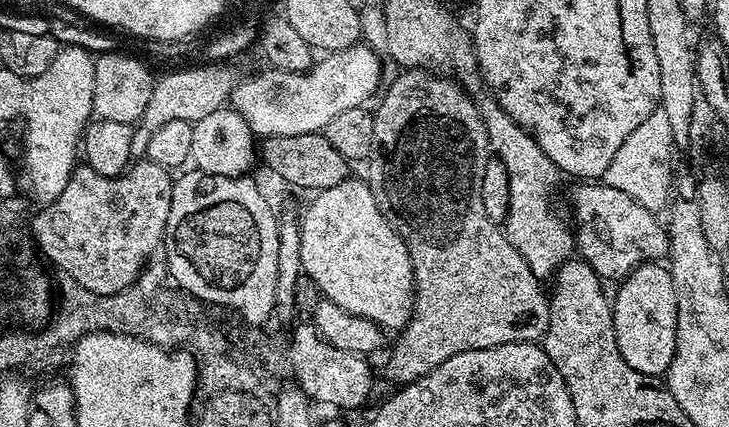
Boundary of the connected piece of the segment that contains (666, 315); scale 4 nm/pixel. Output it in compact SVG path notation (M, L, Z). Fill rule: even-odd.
M660 262L640 264L619 281L618 287L616 296L614 292L611 297L618 350L638 374L663 377L674 358L678 322L678 302L671 271Z

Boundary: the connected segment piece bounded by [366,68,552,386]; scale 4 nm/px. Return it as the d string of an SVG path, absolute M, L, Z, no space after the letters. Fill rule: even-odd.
M410 68L401 71L394 78L392 84L383 89L383 92L379 97L380 105L374 108L372 118L374 134L366 157L366 165L368 164L366 183L374 194L374 202L378 202L378 210L384 215L386 222L390 222L392 229L400 235L402 242L406 244L406 250L412 263L412 277L416 287L416 294L412 298L412 316L408 325L397 335L400 337L397 338L396 345L392 348L392 357L389 358L388 365L384 368L392 386L403 386L430 374L430 370L434 370L439 364L446 362L446 358L450 358L454 354L462 354L466 350L482 350L503 344L539 341L548 331L548 324L552 321L552 309L549 293L540 285L543 284L541 277L532 273L526 258L522 258L522 254L518 254L518 250L514 250L503 227L497 221L496 224L492 221L492 216L488 213L487 206L484 205L484 196L480 193L480 163L483 162L484 152L487 153L489 147L488 131L484 120L480 117L479 103L475 99L472 101L468 97L471 95L451 75L437 74L435 71L423 68Z

